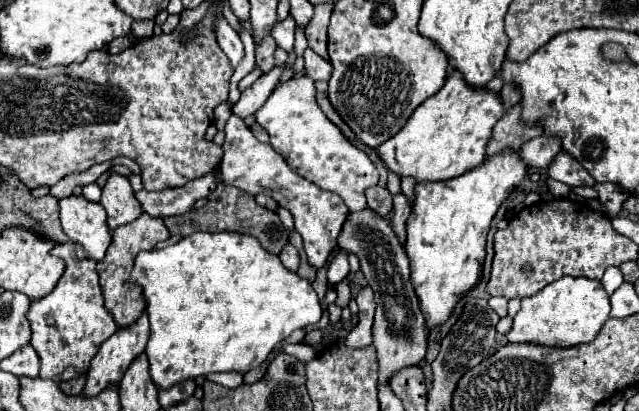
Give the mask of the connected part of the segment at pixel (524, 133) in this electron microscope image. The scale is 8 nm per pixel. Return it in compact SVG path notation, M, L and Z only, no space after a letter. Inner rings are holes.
M520 104L512 106L502 120L498 120L494 128L494 136L490 136L490 144L486 144L486 158L502 152L502 150L518 150L526 140L542 134L542 128L526 128L520 120Z

